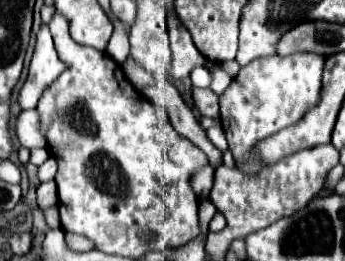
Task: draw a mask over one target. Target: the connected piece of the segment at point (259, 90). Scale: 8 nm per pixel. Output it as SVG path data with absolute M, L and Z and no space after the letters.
M295 53L287 57L273 55L255 59L237 73L229 89L221 95L221 125L239 171L245 175L259 175L265 165L259 153L251 151L257 141L289 125L295 125L309 109L319 103L323 65L325 57L313 53Z

